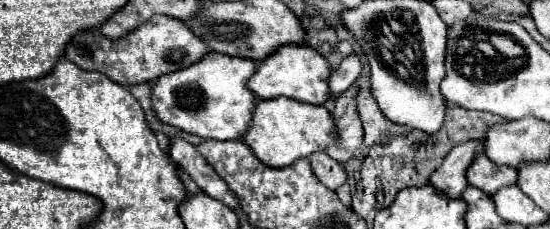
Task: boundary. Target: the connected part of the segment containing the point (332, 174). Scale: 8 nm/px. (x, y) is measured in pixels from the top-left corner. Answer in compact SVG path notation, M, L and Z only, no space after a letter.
M315 152L309 156L309 164L313 168L313 174L317 176L317 180L327 186L329 190L337 190L345 180L347 174L343 170L343 166L335 160L331 160L325 152Z

